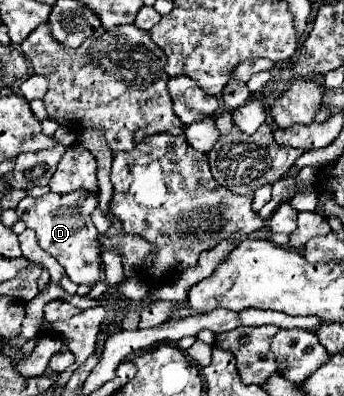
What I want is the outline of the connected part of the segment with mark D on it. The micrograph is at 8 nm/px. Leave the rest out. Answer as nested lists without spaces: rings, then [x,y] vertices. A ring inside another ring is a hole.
[[[69,192],[69,194],[45,194],[41,198],[25,196],[19,206],[17,214],[37,232],[39,246],[49,252],[57,262],[65,268],[67,276],[73,284],[93,286],[101,280],[101,246],[99,246],[99,232],[91,222],[91,212],[97,208],[97,196],[87,192]]]

